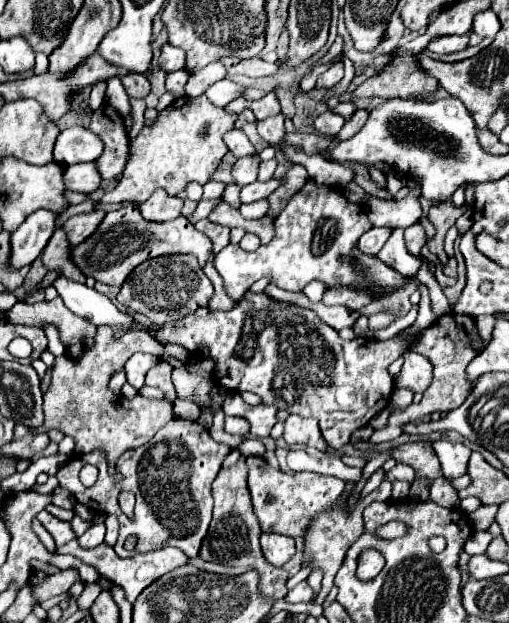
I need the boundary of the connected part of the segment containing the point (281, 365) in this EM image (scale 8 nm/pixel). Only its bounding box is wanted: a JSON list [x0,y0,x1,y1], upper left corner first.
[151,293,421,449]

